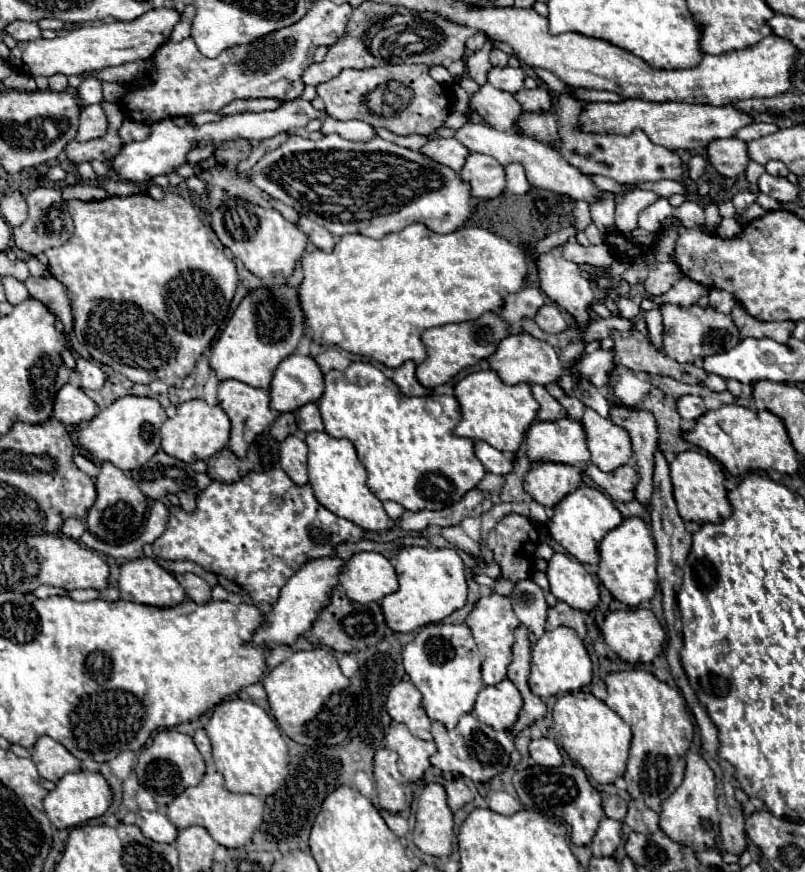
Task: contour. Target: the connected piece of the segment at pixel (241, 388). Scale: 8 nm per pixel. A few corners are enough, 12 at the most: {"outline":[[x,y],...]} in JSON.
{"outline":[[221,380],[219,406],[231,420],[227,446],[239,458],[275,420],[269,392]]}

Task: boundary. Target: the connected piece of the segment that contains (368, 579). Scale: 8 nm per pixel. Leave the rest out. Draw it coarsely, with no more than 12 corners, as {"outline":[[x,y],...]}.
{"outline":[[379,552],[355,554],[339,582],[361,604],[399,588],[391,560]]}

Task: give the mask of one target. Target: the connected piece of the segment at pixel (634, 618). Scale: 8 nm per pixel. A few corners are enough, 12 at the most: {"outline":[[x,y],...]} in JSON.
{"outline":[[649,608],[613,610],[603,638],[625,662],[651,664],[665,632]]}

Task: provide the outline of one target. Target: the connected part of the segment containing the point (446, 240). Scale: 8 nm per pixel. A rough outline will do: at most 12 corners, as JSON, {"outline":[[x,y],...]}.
{"outline":[[477,226],[301,260],[313,340],[389,368],[501,312],[525,252]]}

